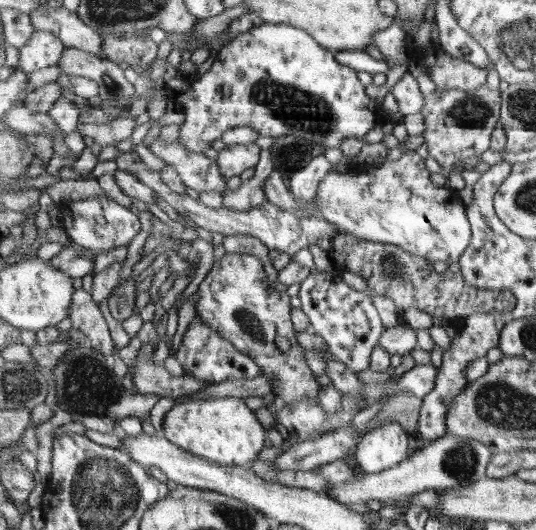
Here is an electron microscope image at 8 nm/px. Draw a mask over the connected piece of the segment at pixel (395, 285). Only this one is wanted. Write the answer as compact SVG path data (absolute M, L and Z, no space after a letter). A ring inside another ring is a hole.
M346 233L343 235L339 234L336 238L333 238L333 247L331 248L330 255L332 259L342 260L346 271L365 277L369 282L371 290L375 290L375 292L379 292L379 294L384 296L391 296L397 302L401 312L405 312L409 308L419 308L420 310L427 311L427 313L432 313L432 315L441 316L449 320L453 319L453 317L466 319L478 310L475 301L477 301L477 297L480 297L479 287L467 282L464 279L463 273L453 274L448 270L443 273L437 273L431 266L431 261L408 253L402 246L363 240Z

